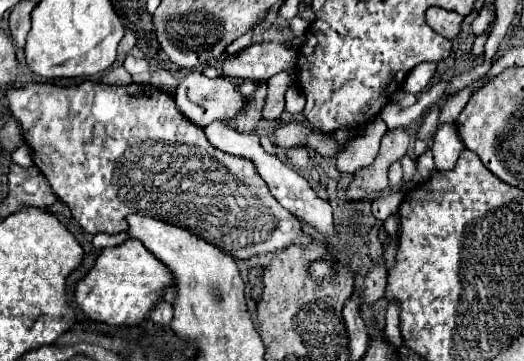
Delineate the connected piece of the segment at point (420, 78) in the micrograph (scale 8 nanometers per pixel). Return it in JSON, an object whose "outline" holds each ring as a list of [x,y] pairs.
{"outline":[[[420,64],[420,66],[416,66],[416,68],[408,74],[406,84],[404,84],[404,90],[410,92],[410,94],[422,92],[422,90],[430,84],[434,72],[436,72],[436,64]]]}

